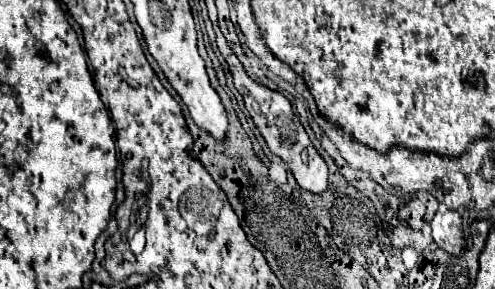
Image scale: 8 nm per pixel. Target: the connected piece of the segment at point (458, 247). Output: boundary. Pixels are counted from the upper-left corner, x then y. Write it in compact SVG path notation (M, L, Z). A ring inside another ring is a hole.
M445 211L445 213L435 213L431 221L433 229L433 239L435 243L445 249L451 255L459 255L463 251L463 227L461 227L461 217L457 211Z

